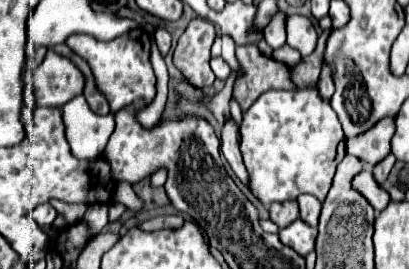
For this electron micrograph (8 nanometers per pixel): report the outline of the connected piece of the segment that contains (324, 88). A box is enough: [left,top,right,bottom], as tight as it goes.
[318,67,334,99]

